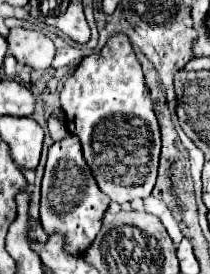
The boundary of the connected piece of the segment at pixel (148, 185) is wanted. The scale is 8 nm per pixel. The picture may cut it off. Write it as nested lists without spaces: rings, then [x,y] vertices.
[[[113,34],[107,44],[99,50],[99,52],[93,52],[91,56],[85,56],[81,60],[81,64],[77,66],[77,70],[67,78],[65,82],[65,88],[61,92],[61,110],[65,112],[65,124],[67,124],[67,130],[71,134],[75,134],[81,144],[83,144],[83,154],[85,154],[85,160],[91,168],[91,172],[95,174],[95,180],[99,182],[99,188],[113,200],[113,202],[131,202],[135,198],[147,198],[155,186],[155,180],[157,180],[157,166],[159,166],[159,152],[161,152],[161,134],[159,134],[159,124],[157,124],[157,116],[153,112],[153,102],[151,102],[151,96],[149,96],[149,88],[145,86],[145,78],[143,78],[143,72],[141,72],[141,64],[137,62],[135,58],[135,52],[133,52],[133,46],[129,42],[129,38],[125,34]]]

